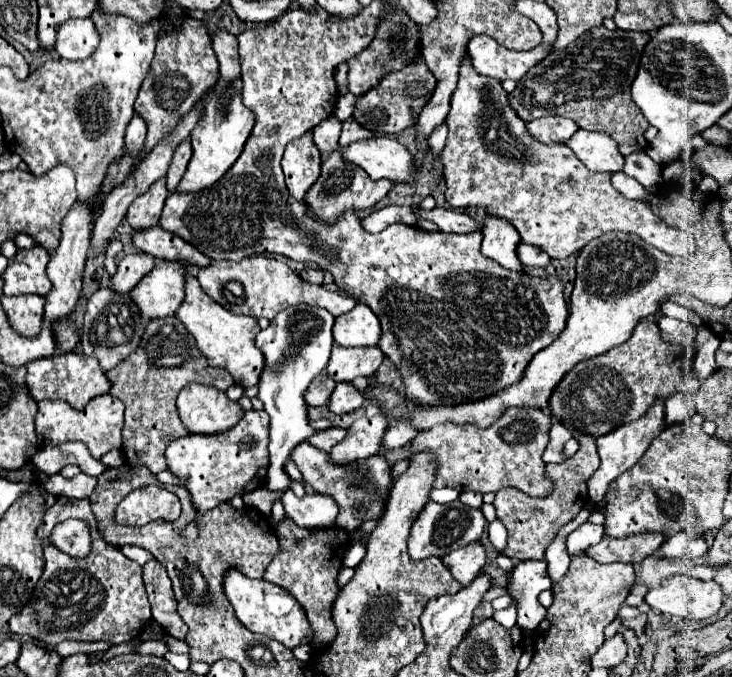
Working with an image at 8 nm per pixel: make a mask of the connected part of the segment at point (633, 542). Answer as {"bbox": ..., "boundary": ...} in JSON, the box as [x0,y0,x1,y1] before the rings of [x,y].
{"bbox":[585,535,665,563],"boundary":[[[605,535],[601,543],[593,545],[593,549],[587,549],[585,555],[593,557],[599,563],[637,563],[645,557],[657,553],[661,547],[661,541],[665,537],[661,535],[637,535],[637,537],[625,537],[625,539],[613,539]]]}

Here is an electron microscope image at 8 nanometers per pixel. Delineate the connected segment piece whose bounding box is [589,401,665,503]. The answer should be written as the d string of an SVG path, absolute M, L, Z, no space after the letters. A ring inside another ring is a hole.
M657 401L657 405L653 405L653 409L641 417L641 421L635 421L633 425L623 425L621 429L613 431L613 433L607 433L605 437L599 437L597 439L597 452L600 457L599 469L595 471L595 475L589 479L589 499L599 503L605 495L605 489L609 487L609 483L619 477L625 469L633 467L639 457L647 451L647 447L651 445L651 441L665 429L665 419L663 419L663 401Z

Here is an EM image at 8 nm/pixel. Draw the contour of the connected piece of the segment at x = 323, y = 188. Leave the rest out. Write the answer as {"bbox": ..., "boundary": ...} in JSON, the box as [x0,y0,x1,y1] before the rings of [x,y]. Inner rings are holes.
{"bbox":[305,151,393,223],"boundary":[[[335,151],[335,153],[331,153],[331,155],[325,159],[325,163],[321,165],[321,175],[319,175],[319,179],[313,183],[313,187],[309,189],[309,193],[305,195],[305,203],[307,203],[323,221],[333,223],[333,221],[335,221],[343,211],[347,211],[347,209],[357,209],[357,211],[361,211],[361,209],[367,209],[367,207],[375,205],[377,201],[381,201],[381,199],[389,193],[391,185],[393,185],[393,183],[373,181],[369,175],[363,175],[363,169],[341,161],[341,159],[339,159],[339,153]]]}

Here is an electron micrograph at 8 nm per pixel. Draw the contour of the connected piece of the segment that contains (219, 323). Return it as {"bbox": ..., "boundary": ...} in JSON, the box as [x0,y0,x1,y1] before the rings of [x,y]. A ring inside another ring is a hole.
{"bbox":[177,275,263,387],"boundary":[[[185,275],[185,299],[177,311],[177,319],[195,337],[197,349],[209,361],[211,367],[227,369],[233,375],[235,383],[241,387],[257,385],[263,365],[261,351],[255,347],[255,335],[259,333],[257,319],[229,313],[225,307],[221,307],[209,295],[203,293],[199,281],[193,275]]]}

